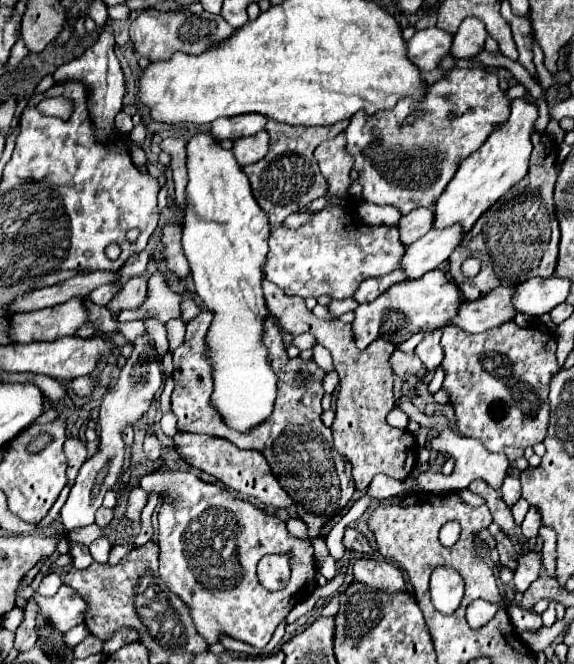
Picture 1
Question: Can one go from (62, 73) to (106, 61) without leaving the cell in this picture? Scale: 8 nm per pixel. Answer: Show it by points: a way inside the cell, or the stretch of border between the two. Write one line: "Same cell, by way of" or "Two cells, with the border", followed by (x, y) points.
Same cell, by way of (103, 62)

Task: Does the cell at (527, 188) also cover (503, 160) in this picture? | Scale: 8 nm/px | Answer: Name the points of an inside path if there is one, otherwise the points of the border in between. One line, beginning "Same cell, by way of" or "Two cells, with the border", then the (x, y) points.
Two cells, with the border (491, 207), (495, 205), (495, 202), (499, 201), (499, 198), (502, 198), (512, 187), (515, 187), (527, 176), (533, 149), (531, 142), (533, 134)

